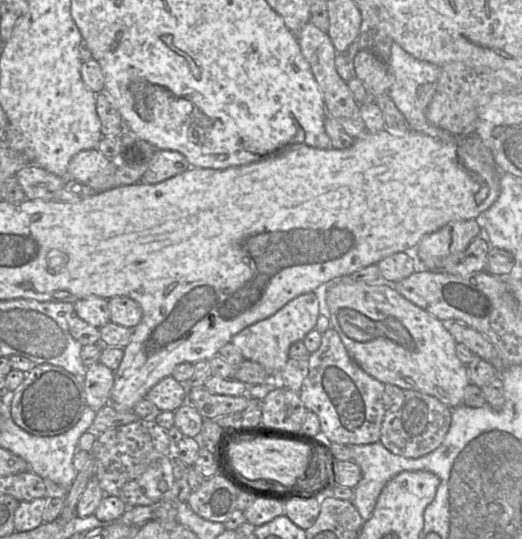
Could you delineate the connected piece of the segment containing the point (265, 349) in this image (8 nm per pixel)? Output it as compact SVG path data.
M313 292L305 293L289 301L269 318L256 322L234 335L231 343L241 350L244 359L260 364L271 378L277 378L289 359L290 346L304 340L315 328L318 316L318 298Z

